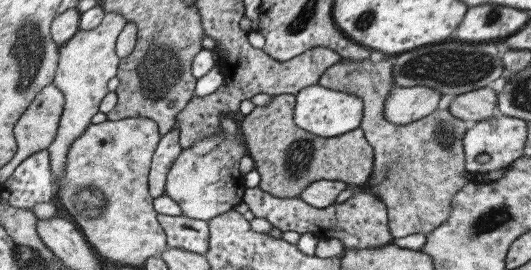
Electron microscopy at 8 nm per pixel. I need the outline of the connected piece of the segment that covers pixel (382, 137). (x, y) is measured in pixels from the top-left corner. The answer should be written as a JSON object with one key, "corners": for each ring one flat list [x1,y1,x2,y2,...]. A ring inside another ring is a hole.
{"corners":[[394,56,373,62,339,61,328,67,318,83,332,90,347,92,360,97,364,103,360,128,374,151,374,172,367,184,347,185,354,194,371,193,387,207,388,225,394,240,409,234,427,235,451,215,451,201,459,189,468,185,469,171,465,167,462,139,470,123,457,119,446,109,438,108,423,120,407,125,397,125,385,119,383,108,386,97,395,88,392,78]]}

